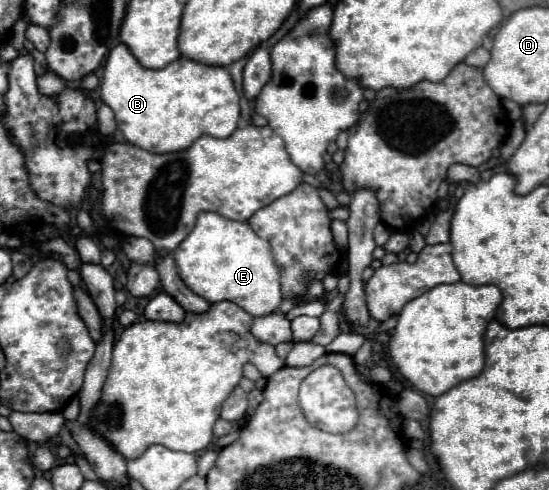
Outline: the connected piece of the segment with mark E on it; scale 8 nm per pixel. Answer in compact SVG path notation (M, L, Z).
M203 211L197 217L195 229L175 249L173 259L183 283L209 303L233 301L253 317L279 311L283 301L279 287L281 271L275 265L269 241L261 239L247 223Z

